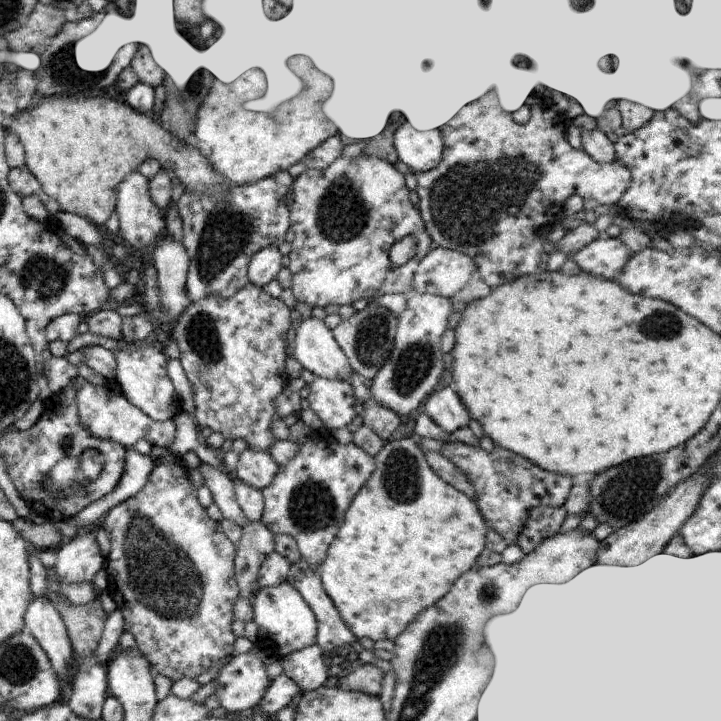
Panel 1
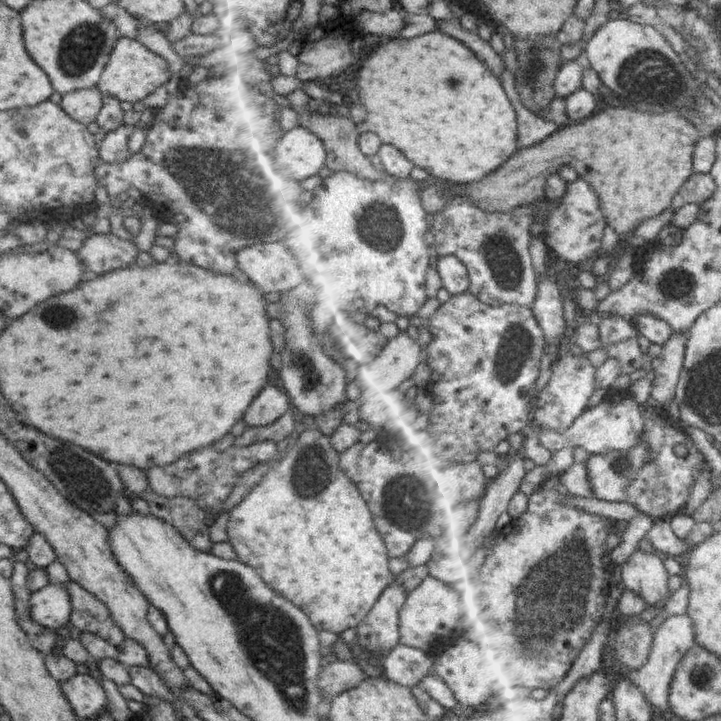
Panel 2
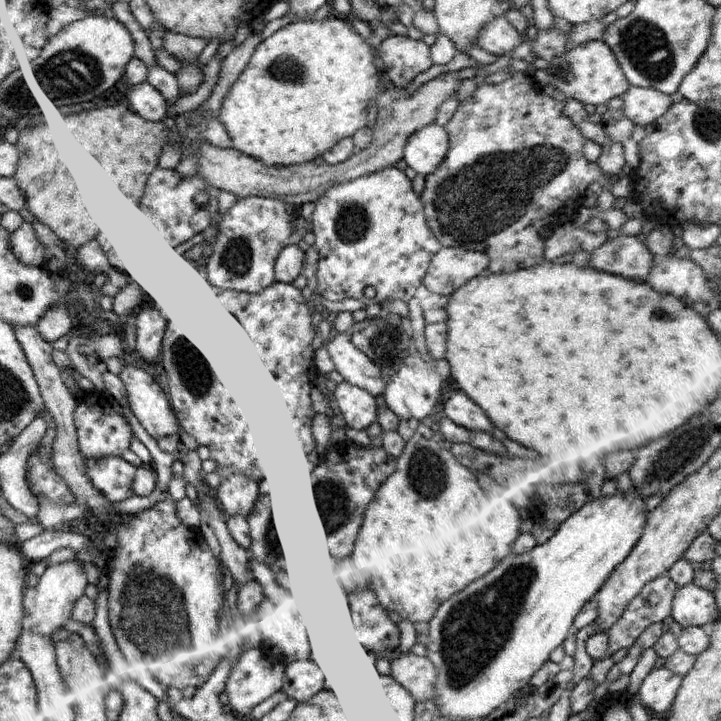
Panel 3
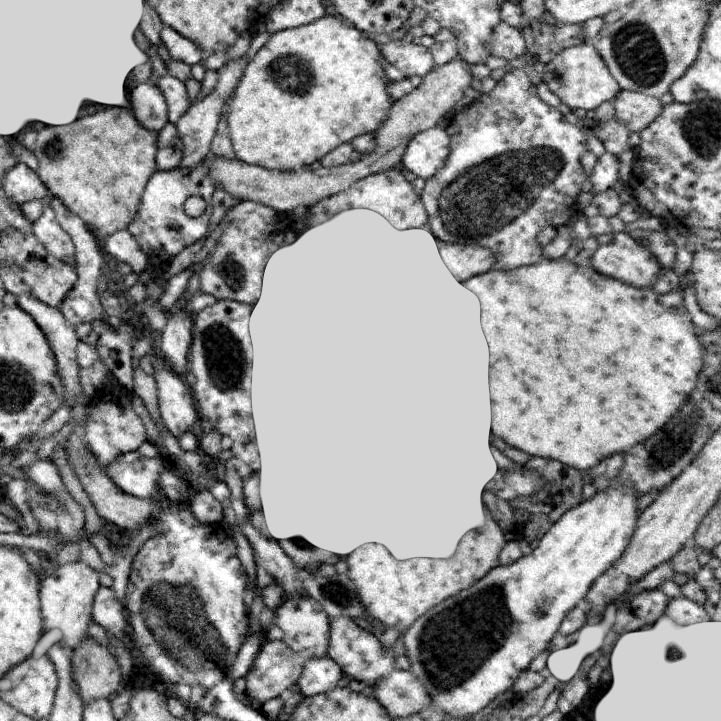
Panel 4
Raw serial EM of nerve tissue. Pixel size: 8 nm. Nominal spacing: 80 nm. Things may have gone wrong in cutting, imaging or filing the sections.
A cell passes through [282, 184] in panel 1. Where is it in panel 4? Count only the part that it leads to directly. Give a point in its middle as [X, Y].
[258, 236]

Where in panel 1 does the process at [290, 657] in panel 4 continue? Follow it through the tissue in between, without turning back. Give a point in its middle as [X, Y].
[242, 684]

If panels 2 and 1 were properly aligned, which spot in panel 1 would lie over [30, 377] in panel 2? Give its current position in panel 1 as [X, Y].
[688, 383]

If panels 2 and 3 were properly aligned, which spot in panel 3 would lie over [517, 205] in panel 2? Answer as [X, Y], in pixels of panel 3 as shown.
[217, 192]

